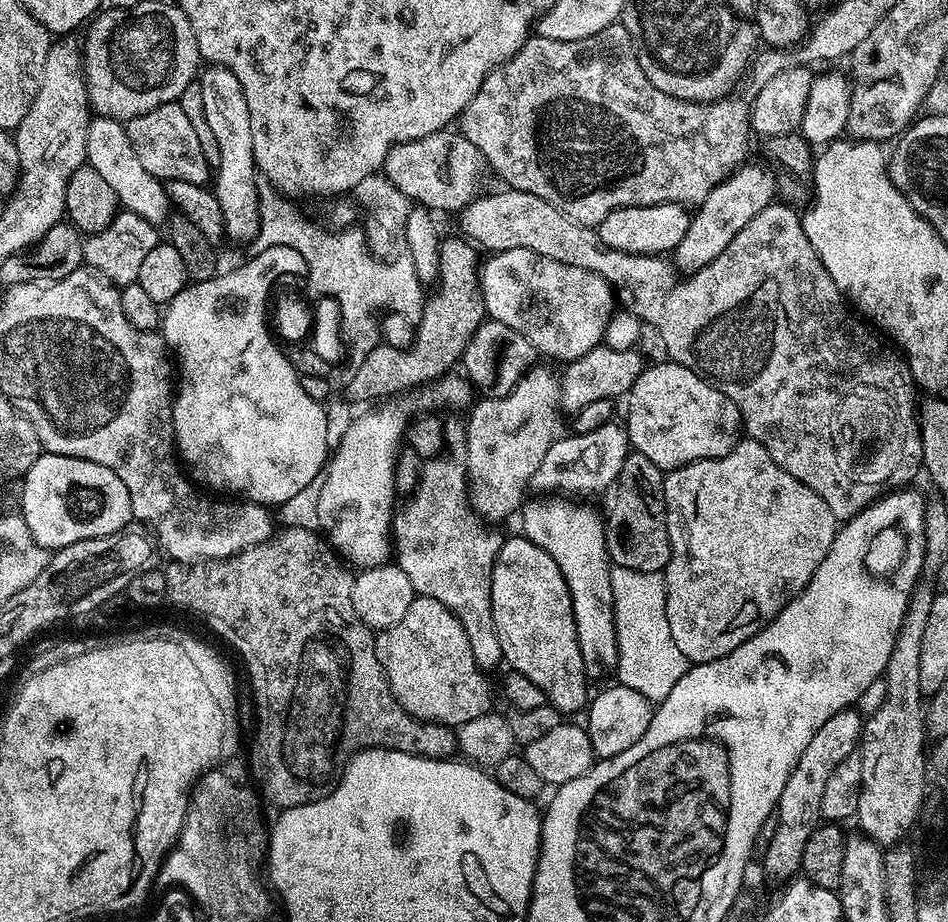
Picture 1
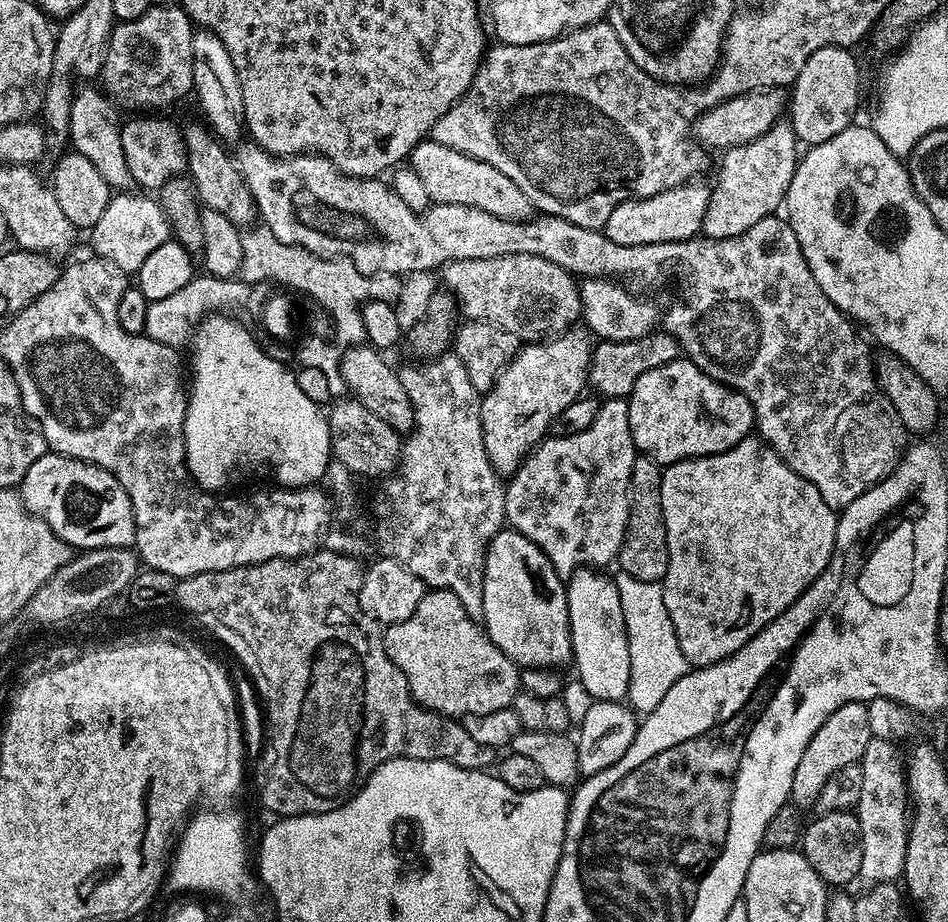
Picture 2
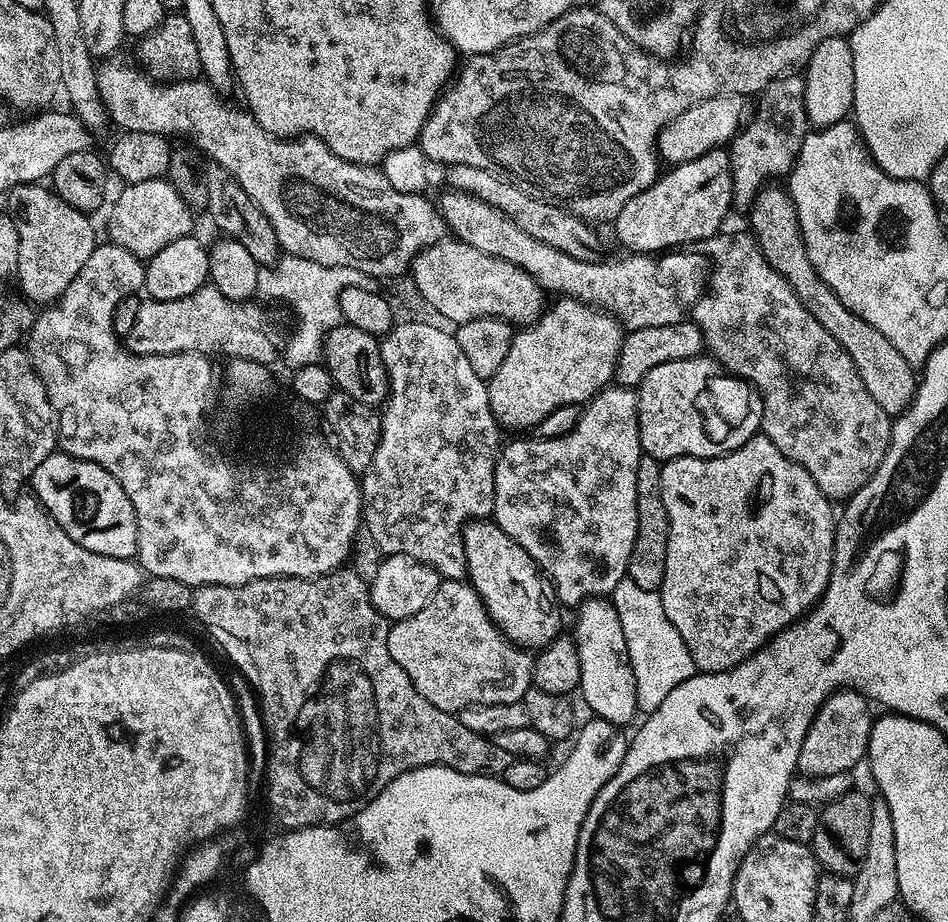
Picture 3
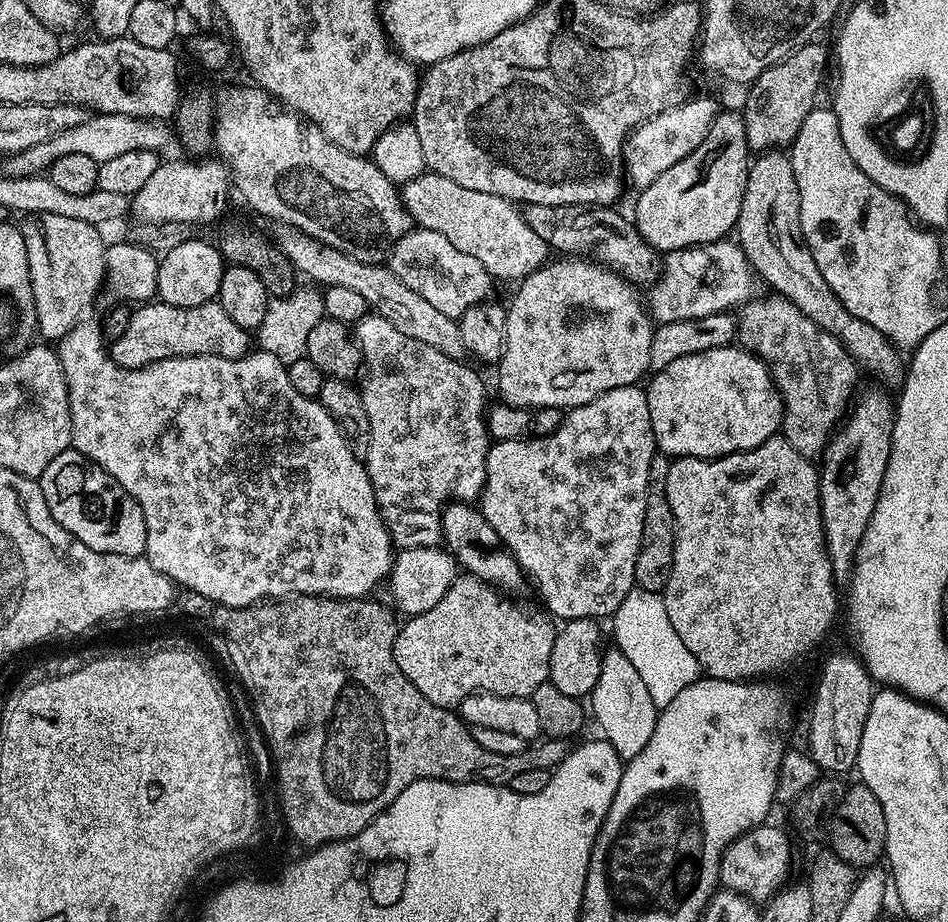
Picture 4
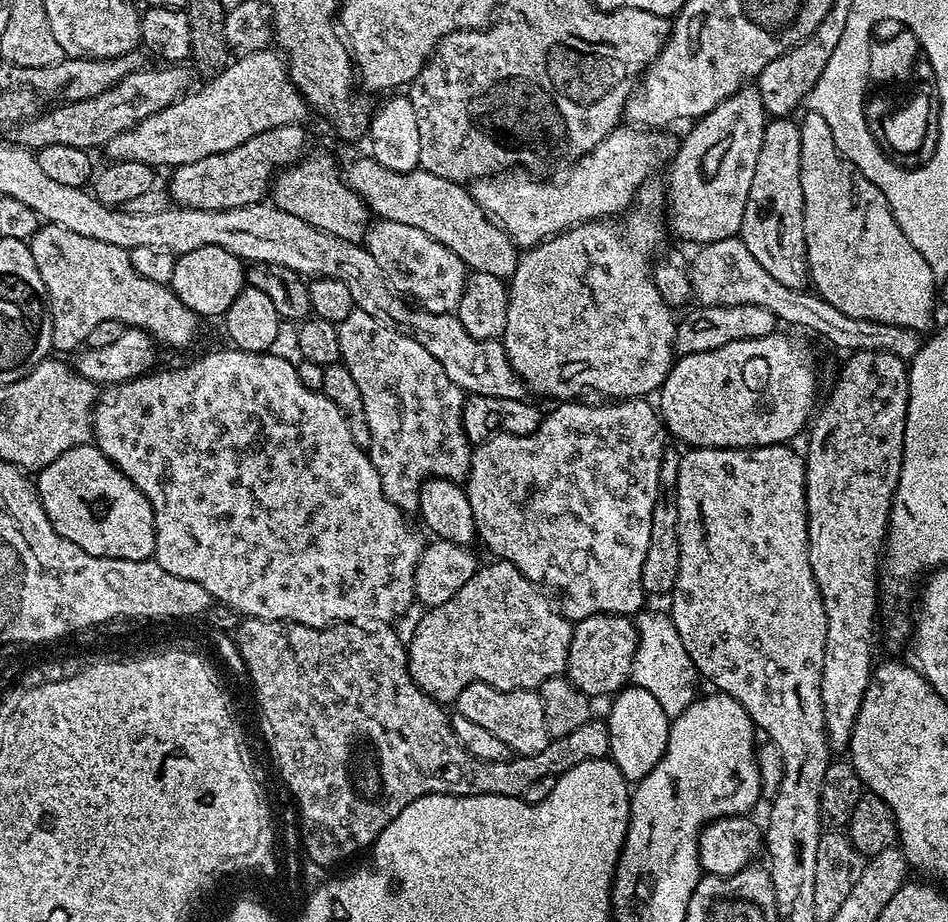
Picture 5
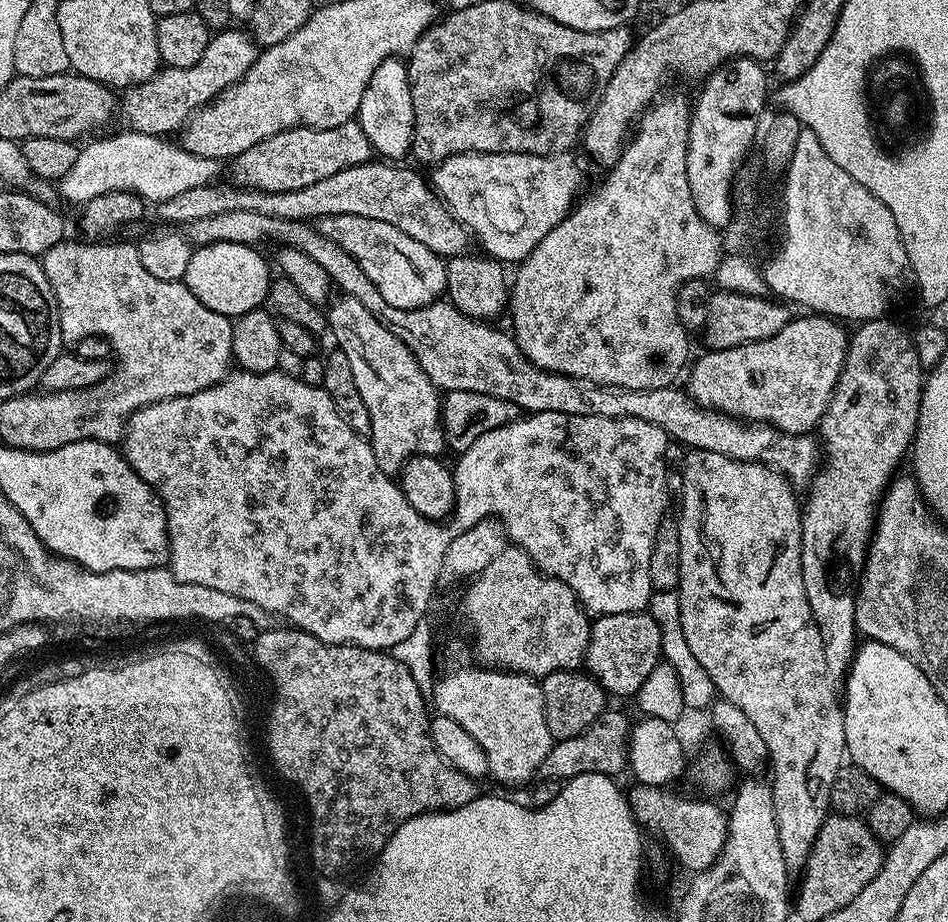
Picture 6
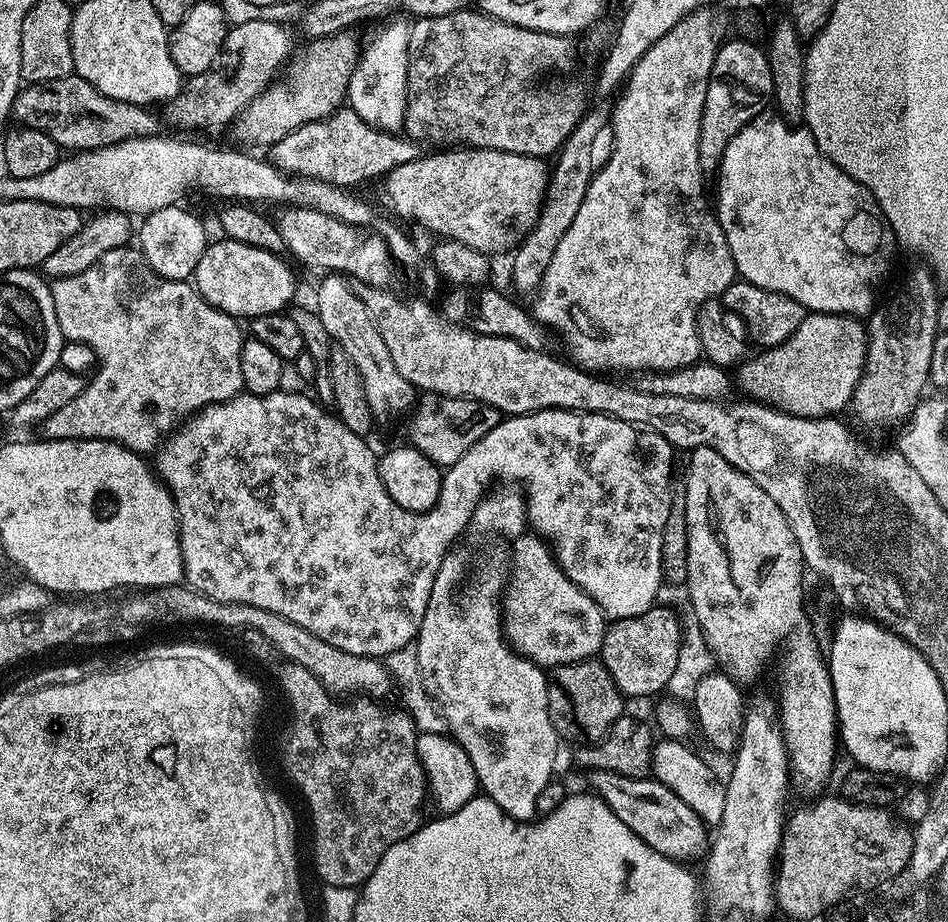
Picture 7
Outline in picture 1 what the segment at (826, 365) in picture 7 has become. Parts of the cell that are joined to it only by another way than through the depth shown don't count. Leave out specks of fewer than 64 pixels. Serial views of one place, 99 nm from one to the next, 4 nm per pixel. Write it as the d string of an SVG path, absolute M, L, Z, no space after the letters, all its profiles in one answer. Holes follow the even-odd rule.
M649 363L626 394L628 443L662 470L730 454L742 432L738 406L704 377L681 364Z

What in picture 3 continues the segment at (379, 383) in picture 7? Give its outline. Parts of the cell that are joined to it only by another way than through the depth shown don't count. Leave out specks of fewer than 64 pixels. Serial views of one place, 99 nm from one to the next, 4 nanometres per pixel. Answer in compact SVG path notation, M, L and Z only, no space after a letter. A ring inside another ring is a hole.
M408 320L405 324L393 323L392 328L380 340L382 362L388 375L388 399L382 405L380 417L380 441L374 450L374 458L370 466L362 474L360 480L360 497L362 498L362 528L370 539L376 543L376 548L384 556L409 556L418 562L434 569L440 577L446 580L462 580L468 574L468 559L464 549L464 525L477 518L492 516L494 506L494 470L496 457L502 447L502 429L497 424L490 410L488 385L470 366L466 354L462 354L462 346L458 346L455 335L444 328L435 328L424 320Z

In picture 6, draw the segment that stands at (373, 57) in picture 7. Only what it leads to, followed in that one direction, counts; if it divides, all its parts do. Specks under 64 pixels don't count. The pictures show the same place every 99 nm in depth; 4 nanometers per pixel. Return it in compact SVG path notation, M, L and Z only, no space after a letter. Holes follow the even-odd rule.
M403 59L383 60L374 70L366 90L362 94L362 102L358 113L358 122L370 138L373 153L388 162L400 162L412 150L414 134L414 102L410 98L408 85L408 65Z

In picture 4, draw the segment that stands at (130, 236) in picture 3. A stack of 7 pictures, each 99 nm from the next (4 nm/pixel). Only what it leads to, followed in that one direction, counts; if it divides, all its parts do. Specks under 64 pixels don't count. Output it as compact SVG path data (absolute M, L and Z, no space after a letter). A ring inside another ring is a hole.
M188 158L180 160L165 159L154 170L154 175L146 181L146 186L138 190L136 195L131 197L130 212L138 219L145 220L148 224L208 224L220 216L224 203L228 200L228 188L230 192L230 173L223 163L204 164L208 162L193 162Z

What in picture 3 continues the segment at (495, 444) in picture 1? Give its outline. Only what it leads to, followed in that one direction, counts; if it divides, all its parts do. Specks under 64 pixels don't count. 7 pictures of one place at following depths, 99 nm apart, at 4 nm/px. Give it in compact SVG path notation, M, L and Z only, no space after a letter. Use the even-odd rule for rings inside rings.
M556 298L556 300L545 307L544 312L530 325L521 327L515 333L510 342L510 350L506 353L506 359L502 361L502 366L498 366L498 370L493 374L492 379L487 381L488 397L490 398L490 410L494 414L497 424L501 429L508 428L528 428L535 429L538 422L542 422L542 418L546 418L546 414L550 414L550 410L558 410L558 406L566 406L567 404L583 405L592 399L597 392L601 392L613 383L616 375L616 364L620 360L620 347L624 345L625 329L622 327L616 317L611 316L602 308L596 308L593 304L583 304L581 300L572 300L569 298Z

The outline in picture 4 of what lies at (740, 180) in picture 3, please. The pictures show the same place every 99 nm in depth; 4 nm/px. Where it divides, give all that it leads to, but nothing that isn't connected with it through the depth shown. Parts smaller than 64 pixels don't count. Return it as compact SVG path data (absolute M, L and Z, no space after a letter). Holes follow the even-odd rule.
M809 42L795 48L786 58L770 65L757 80L753 80L747 89L742 115L748 147L753 153L787 149L798 138L806 114L817 107L816 95L820 92L820 83L824 80L824 63L830 58L830 52L817 42Z

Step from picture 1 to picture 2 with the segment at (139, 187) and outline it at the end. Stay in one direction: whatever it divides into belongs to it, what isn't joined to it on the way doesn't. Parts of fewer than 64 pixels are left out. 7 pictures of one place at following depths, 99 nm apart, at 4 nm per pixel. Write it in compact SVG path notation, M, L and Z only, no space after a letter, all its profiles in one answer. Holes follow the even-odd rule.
M77 87L72 93L67 139L72 140L71 147L75 152L90 158L98 174L106 178L109 188L113 190L131 189L134 183L130 174L130 166L126 166L126 156L122 154L122 134L120 133L122 116L116 113L117 105L99 87L82 87L86 88Z

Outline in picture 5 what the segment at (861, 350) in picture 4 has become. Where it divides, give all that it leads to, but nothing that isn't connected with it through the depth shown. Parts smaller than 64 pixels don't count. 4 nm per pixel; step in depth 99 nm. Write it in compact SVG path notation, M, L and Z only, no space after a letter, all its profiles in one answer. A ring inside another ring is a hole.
M772 118L765 123L762 150L754 162L750 194L738 239L754 254L754 259L782 286L803 289L809 283L806 234L804 233L804 199L802 198L802 134L792 118Z

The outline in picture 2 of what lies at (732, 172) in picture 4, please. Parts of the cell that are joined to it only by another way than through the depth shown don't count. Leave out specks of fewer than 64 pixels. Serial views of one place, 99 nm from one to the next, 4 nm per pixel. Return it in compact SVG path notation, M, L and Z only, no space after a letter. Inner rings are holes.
M689 182L682 186L674 186L670 190L662 190L662 194L654 194L641 200L627 200L618 206L610 218L606 218L602 229L610 242L618 242L618 246L646 246L650 242L678 242L693 239L702 229L702 218L706 216L709 185L701 182Z

